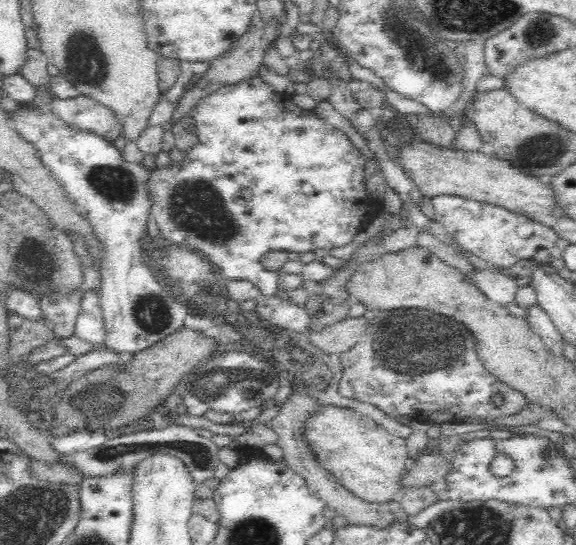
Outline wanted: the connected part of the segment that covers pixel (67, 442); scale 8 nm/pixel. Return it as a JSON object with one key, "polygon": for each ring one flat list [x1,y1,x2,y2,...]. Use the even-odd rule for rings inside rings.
{"polygon":[[76,429,58,438,51,437,51,446,55,452,60,454,72,454,72,452,101,447,108,437,104,429]]}

